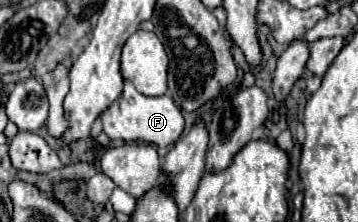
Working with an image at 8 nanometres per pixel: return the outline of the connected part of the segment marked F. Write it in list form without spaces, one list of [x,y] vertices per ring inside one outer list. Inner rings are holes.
[[[131,81],[123,83],[123,93],[117,101],[113,101],[103,113],[103,131],[111,141],[125,141],[125,143],[155,143],[157,147],[173,145],[185,127],[181,109],[173,103],[169,95],[161,97],[147,97],[141,95]]]

